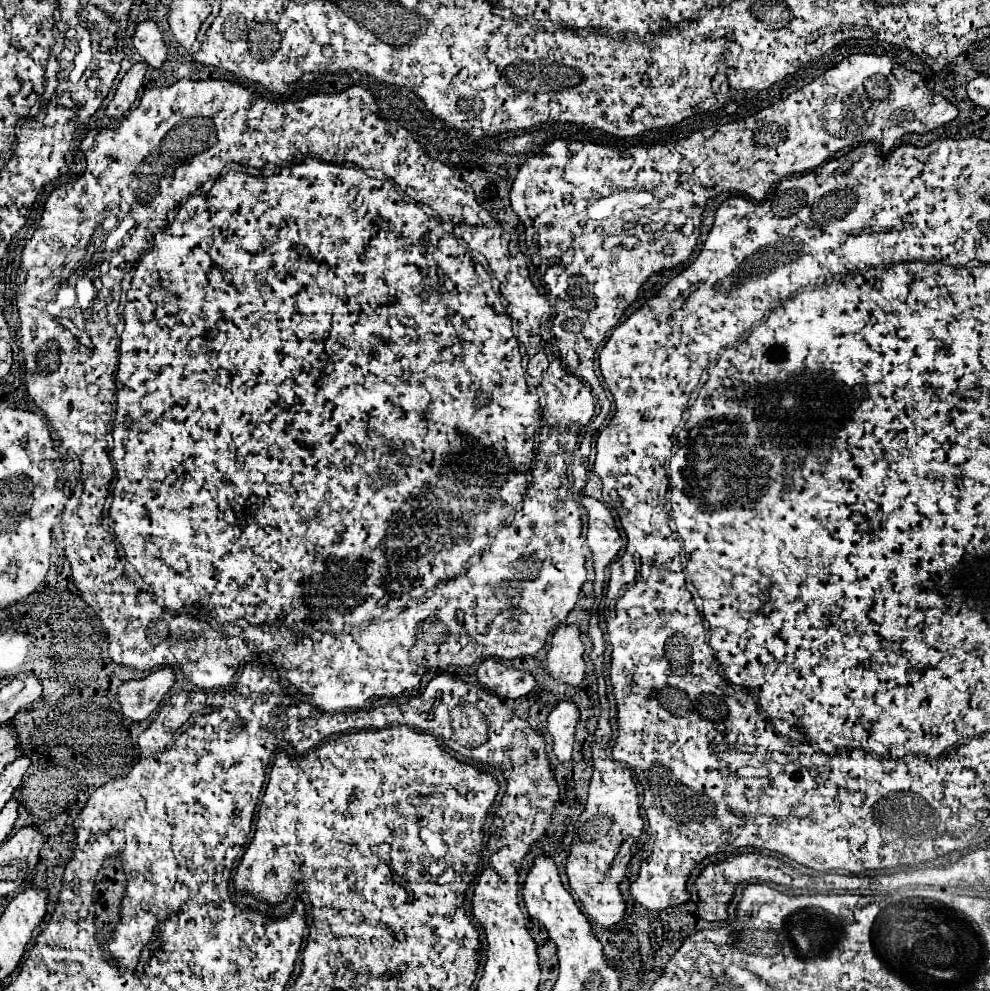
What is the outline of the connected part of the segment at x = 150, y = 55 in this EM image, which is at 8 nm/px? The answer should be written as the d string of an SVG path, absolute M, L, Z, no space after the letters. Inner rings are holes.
M144 20L136 28L134 36L134 46L138 54L144 58L144 62L152 68L160 68L162 62L166 60L166 44L162 40L162 34L156 26L154 20Z

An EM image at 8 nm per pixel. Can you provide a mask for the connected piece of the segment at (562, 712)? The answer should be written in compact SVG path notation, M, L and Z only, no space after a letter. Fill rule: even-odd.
M562 700L548 716L548 732L554 738L554 754L558 760L572 758L572 744L574 744L574 728L580 718L578 706L572 700Z

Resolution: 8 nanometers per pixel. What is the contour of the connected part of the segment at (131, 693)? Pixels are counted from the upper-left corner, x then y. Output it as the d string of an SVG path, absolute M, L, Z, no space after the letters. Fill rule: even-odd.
M162 668L152 672L146 678L130 680L120 686L118 702L122 712L130 720L146 720L152 712L156 712L168 694L168 690L176 684L176 676L172 668Z

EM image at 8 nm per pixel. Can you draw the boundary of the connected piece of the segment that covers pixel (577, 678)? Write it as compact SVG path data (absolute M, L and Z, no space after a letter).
M562 624L552 636L552 648L546 658L546 668L550 676L558 682L578 686L584 678L584 644L578 626Z

